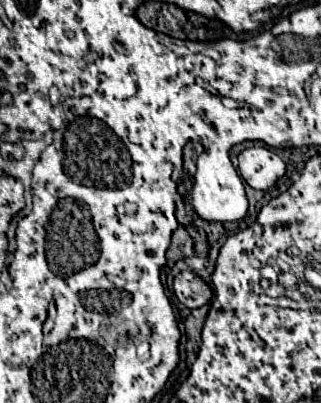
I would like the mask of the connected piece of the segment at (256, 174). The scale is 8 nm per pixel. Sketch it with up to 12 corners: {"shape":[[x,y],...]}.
{"shape":[[256,145],[238,155],[252,189],[268,189],[286,173],[274,151]]}

